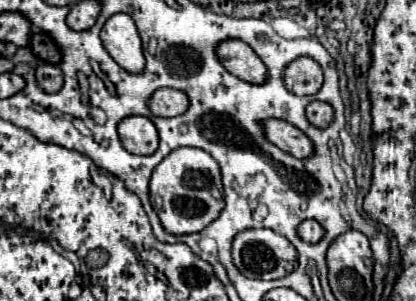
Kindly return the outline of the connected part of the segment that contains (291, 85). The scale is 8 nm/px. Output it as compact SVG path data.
M301 56L285 68L283 82L289 92L297 96L311 96L319 92L323 84L323 72L321 72L321 66L313 58Z

